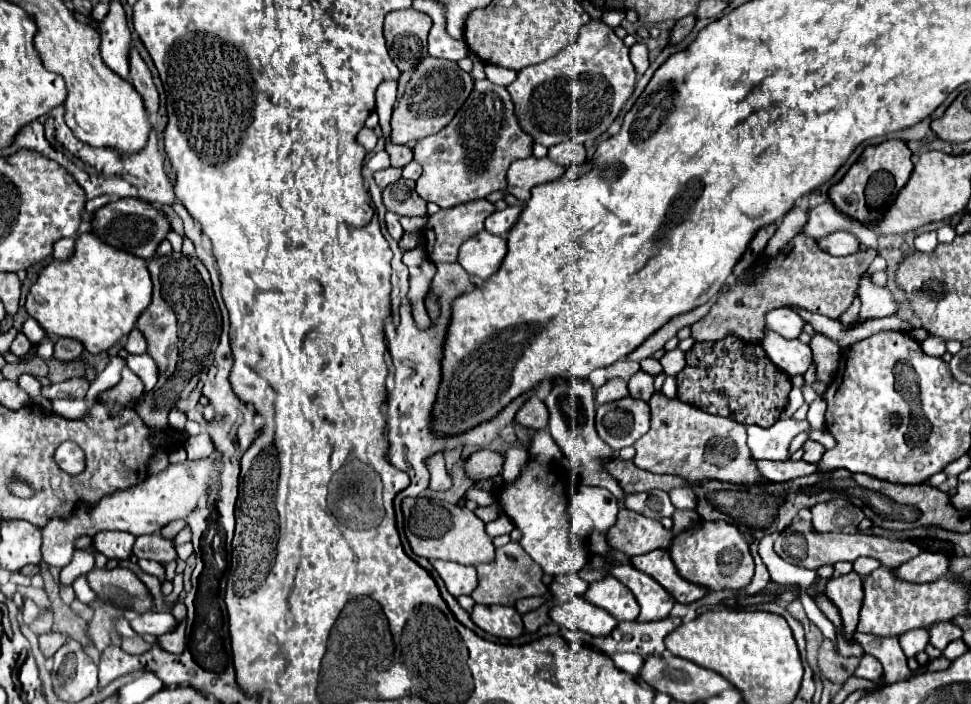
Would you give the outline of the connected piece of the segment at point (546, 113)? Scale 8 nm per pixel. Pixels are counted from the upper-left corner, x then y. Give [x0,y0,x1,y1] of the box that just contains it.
[508,20,636,148]

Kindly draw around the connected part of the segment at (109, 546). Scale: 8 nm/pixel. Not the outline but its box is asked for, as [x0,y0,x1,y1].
[93,532,134,560]

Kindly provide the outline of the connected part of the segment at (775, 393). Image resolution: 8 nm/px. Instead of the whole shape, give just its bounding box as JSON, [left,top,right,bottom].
[676,336,792,428]

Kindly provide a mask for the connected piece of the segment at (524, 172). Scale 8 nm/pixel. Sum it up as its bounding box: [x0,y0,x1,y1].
[506,156,566,202]

